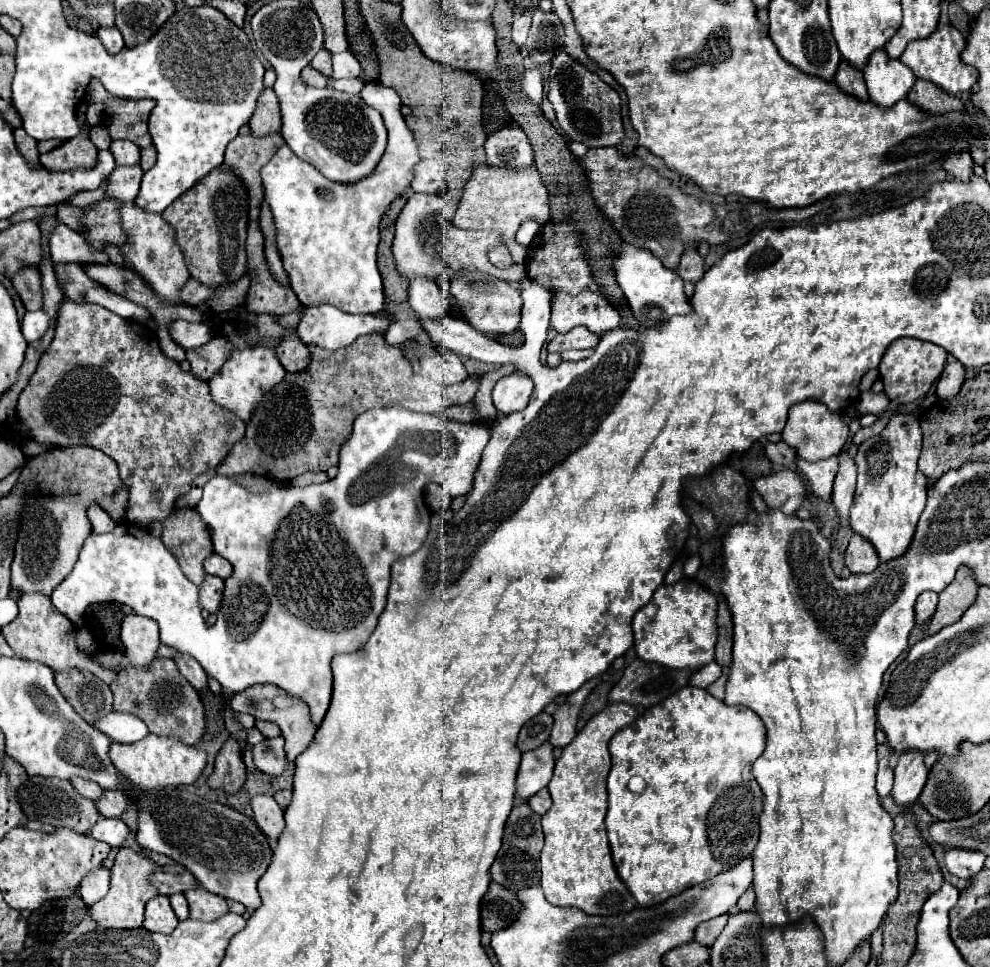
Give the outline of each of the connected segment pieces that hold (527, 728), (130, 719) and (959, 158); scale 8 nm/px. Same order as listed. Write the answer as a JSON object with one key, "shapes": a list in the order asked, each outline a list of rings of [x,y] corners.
{"shapes":[[[[540,712],[538,716],[534,716],[532,720],[528,720],[520,734],[518,734],[518,748],[520,752],[528,752],[538,748],[542,742],[546,742],[550,738],[550,730],[552,730],[552,716],[546,712]]],[[[128,712],[106,714],[98,722],[94,722],[94,726],[100,732],[104,732],[112,742],[120,742],[120,744],[132,744],[148,734],[146,724]]],[[[960,152],[960,154],[950,154],[944,162],[944,168],[946,172],[952,176],[952,178],[958,178],[962,182],[966,182],[968,178],[972,178],[974,170],[972,170],[974,162],[970,158],[970,152]]]]}

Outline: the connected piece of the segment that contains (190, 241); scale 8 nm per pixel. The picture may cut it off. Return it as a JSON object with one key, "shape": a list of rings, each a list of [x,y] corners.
{"shape":[[[222,166],[202,178],[192,190],[172,202],[162,216],[174,226],[176,240],[186,256],[190,276],[210,288],[236,282],[246,272],[246,224],[248,224],[248,196],[234,174]]]}

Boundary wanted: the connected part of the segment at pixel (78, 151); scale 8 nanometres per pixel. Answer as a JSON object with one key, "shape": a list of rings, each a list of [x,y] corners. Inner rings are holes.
{"shape":[[[82,118],[84,132],[76,138],[64,142],[64,146],[52,150],[50,154],[40,156],[40,164],[50,172],[70,172],[70,170],[88,170],[96,166],[98,148],[88,136],[88,124]]]}

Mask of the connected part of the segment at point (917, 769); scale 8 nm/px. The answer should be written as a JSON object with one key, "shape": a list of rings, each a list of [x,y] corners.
{"shape":[[[908,750],[908,754],[900,754],[894,768],[894,800],[900,804],[912,804],[920,796],[926,778],[928,768],[924,764],[924,754],[912,754],[912,750]]]}

